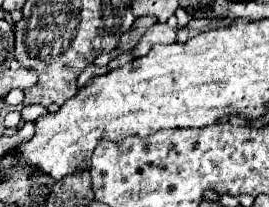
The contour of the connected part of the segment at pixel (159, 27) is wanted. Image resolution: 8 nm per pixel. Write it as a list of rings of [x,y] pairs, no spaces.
[[[156,23],[152,29],[148,29],[148,33],[144,33],[144,37],[138,41],[138,45],[132,49],[132,53],[136,57],[140,57],[140,55],[146,55],[152,45],[174,43],[174,39],[176,39],[176,29],[168,27],[166,23]]]

